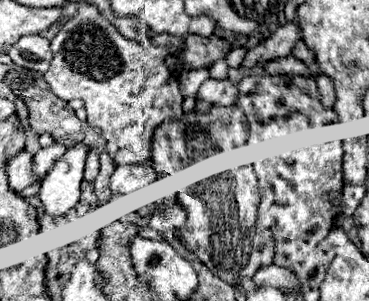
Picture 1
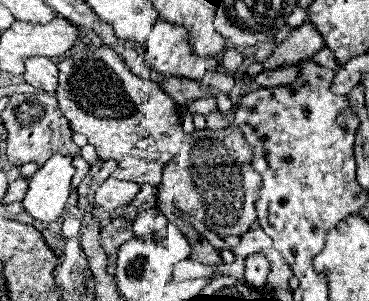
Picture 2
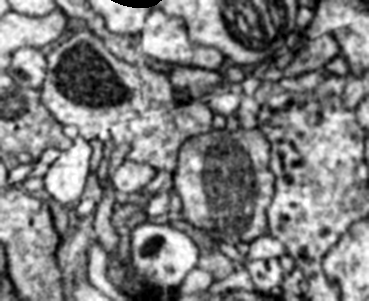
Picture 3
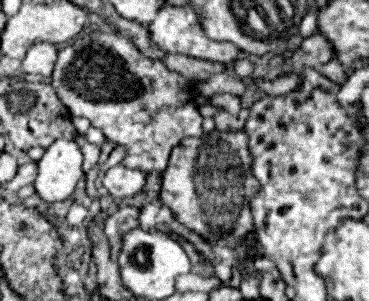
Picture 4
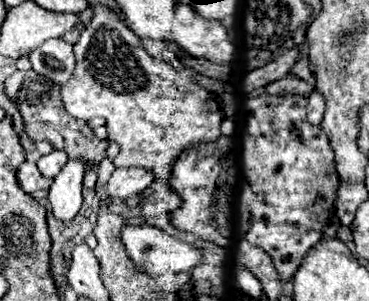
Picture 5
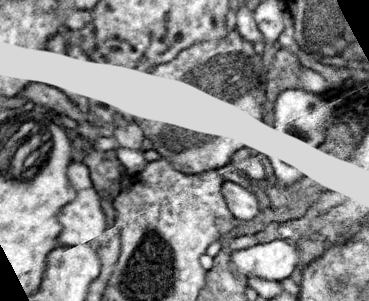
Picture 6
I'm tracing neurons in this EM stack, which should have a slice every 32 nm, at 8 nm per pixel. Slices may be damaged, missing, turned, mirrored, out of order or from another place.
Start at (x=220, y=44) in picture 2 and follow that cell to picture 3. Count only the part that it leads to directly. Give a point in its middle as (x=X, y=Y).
(x=166, y=38)

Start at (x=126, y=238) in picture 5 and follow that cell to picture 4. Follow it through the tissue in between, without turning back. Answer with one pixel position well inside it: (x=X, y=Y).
(x=150, y=262)

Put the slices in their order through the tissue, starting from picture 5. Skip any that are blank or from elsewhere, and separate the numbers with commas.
5, 1, 6, 3, 2, 4

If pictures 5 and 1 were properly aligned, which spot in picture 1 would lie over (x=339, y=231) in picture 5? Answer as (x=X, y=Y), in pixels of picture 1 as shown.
(x=341, y=226)

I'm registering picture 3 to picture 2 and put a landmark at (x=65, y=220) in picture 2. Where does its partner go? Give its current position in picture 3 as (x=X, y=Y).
(x=82, y=199)

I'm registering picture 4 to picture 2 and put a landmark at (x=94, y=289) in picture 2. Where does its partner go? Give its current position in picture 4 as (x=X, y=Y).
(x=95, y=276)

